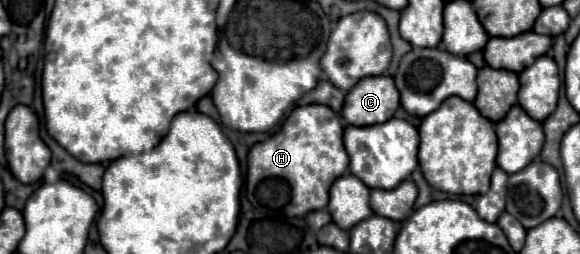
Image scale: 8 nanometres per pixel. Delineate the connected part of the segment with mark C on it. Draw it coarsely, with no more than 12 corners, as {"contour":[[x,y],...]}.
{"contour":[[391,77],[361,79],[345,97],[343,119],[385,123],[399,107]]}

